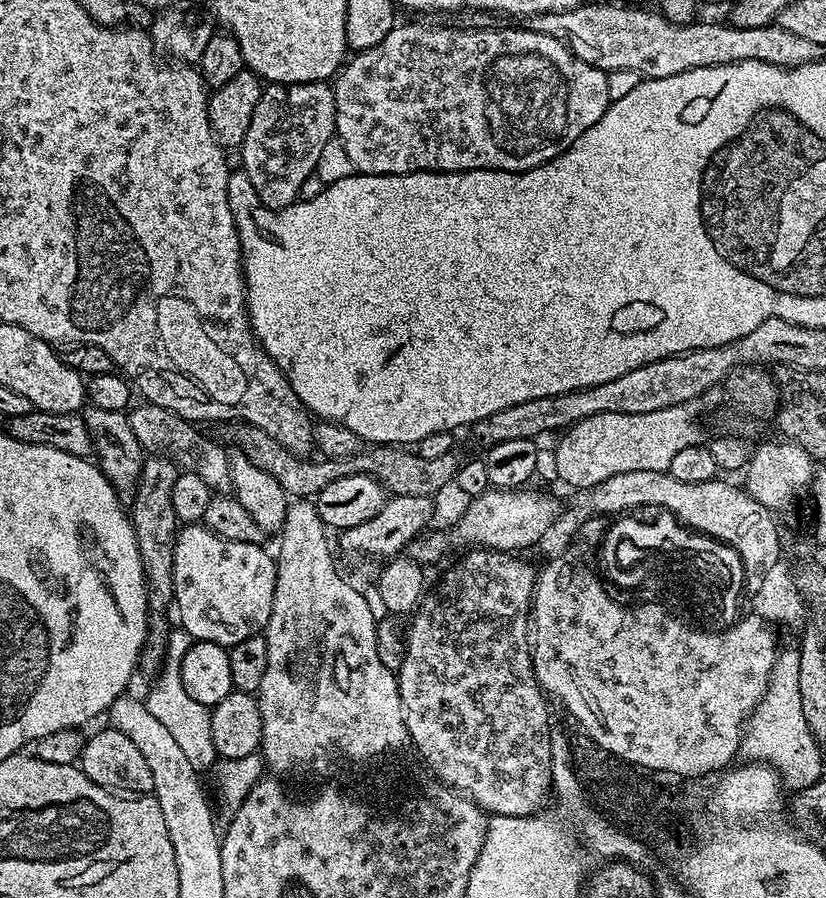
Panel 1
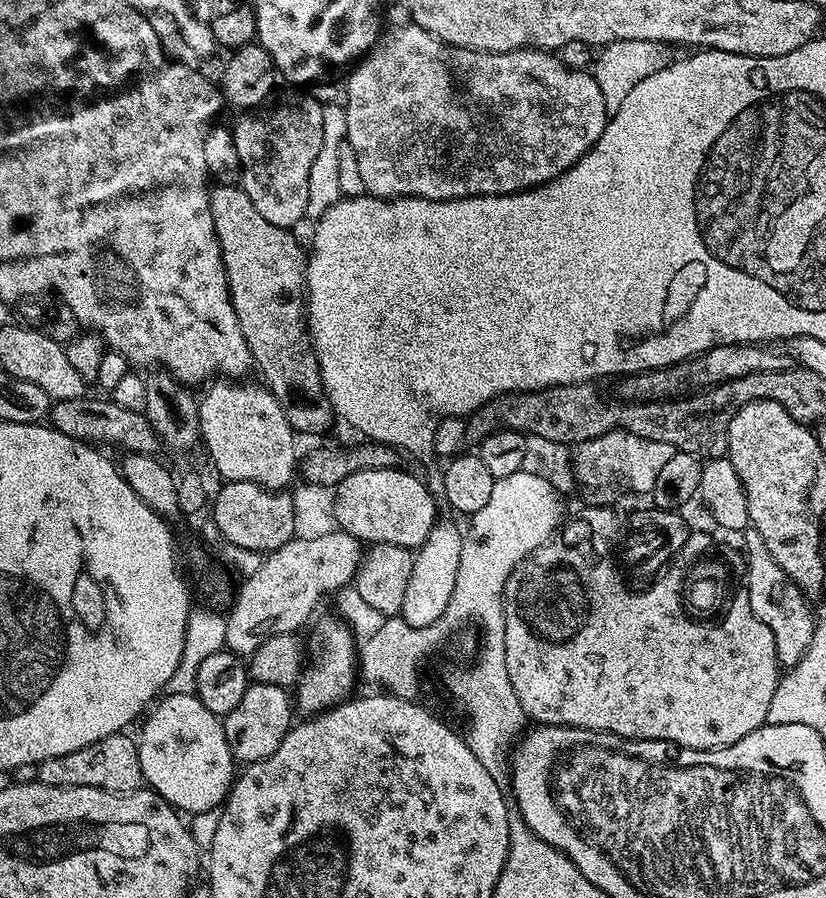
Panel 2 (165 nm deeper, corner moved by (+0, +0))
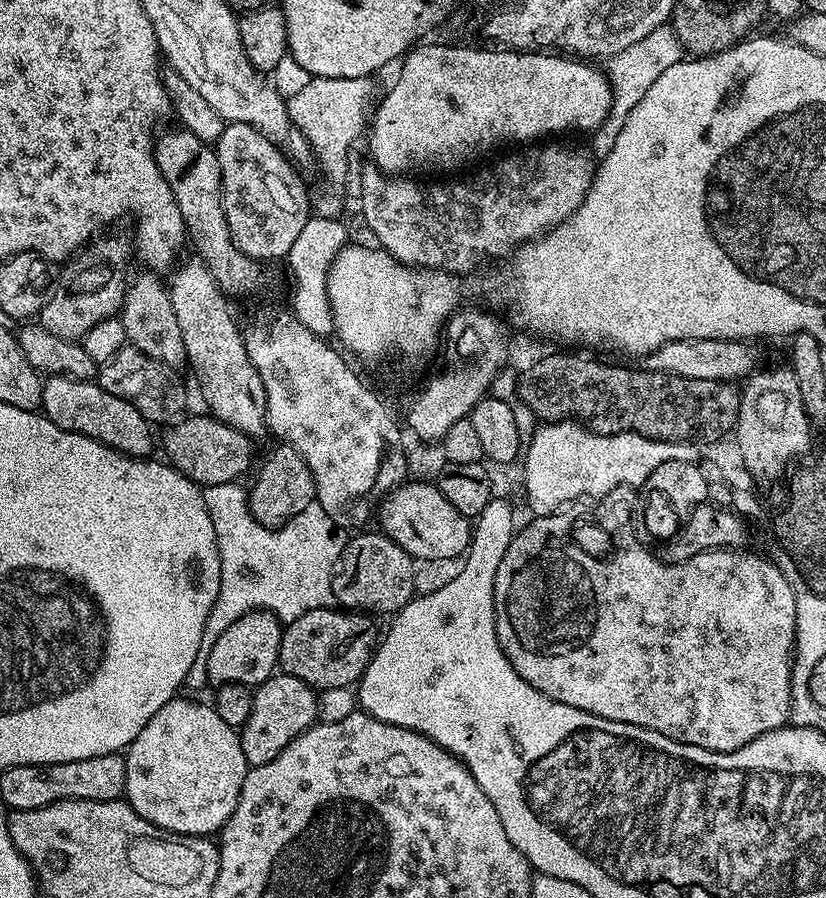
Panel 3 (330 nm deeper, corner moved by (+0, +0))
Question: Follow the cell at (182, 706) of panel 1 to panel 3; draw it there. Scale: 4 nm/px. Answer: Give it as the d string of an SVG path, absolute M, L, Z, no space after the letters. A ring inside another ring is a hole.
M240 482L231 484L210 484L203 489L204 512L210 514L212 531L218 538L218 554L220 555L220 585L218 598L214 606L210 606L210 618L206 618L206 626L202 634L202 646L198 646L198 658L194 658L194 666L186 674L183 687L209 687L206 674L206 658L210 658L210 650L214 650L214 642L218 642L218 634L226 630L226 626L238 622L243 615L258 610L271 612L285 625L294 622L294 618L302 618L310 610L333 607L328 602L328 589L332 587L332 569L346 543L345 535L337 527L330 514L322 510L318 503L313 504L293 520L287 520L279 528L268 528L254 518L248 509L248 493Z

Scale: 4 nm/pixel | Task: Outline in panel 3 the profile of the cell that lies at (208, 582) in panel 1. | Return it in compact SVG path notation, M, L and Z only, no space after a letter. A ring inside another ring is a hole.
M48 376L44 380L43 415L62 430L80 432L127 456L148 458L152 452L153 425L133 404L110 394L91 380L72 380L68 376Z

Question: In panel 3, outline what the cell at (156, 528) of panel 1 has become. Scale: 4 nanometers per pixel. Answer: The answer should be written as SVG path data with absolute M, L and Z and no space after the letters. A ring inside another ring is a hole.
M150 270L141 271L133 281L129 281L124 293L124 305L120 317L126 329L128 344L148 357L159 360L169 369L185 365L185 343L182 330L179 329L178 318L174 315L171 293L167 290L157 273Z

